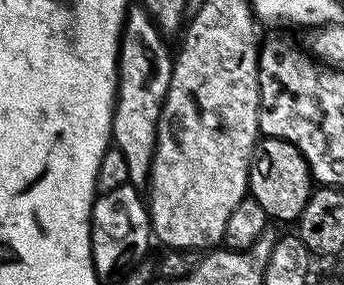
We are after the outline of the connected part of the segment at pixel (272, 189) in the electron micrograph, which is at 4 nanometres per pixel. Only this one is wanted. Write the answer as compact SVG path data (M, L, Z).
M261 137L252 153L252 163L248 169L248 194L268 214L273 223L295 223L308 199L312 196L314 179L308 171L308 161L298 152L294 144L281 138Z

